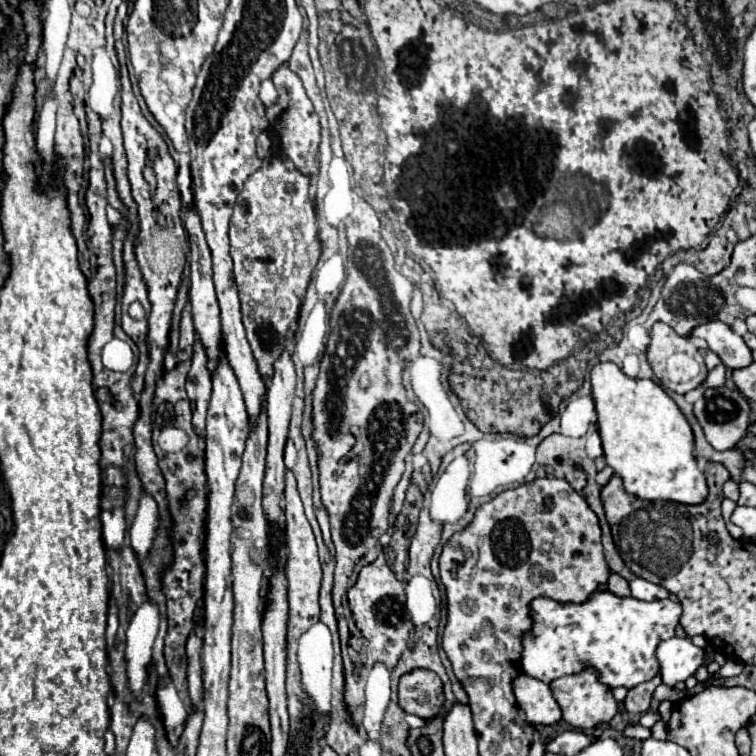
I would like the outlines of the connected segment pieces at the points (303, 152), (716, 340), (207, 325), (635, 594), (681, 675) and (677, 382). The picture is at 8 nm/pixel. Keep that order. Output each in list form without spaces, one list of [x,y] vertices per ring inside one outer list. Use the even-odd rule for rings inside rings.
[[[288,62],[276,68],[276,74],[270,78],[278,90],[278,100],[274,106],[266,108],[270,120],[270,132],[276,140],[278,156],[288,158],[304,176],[314,176],[320,166],[318,144],[320,144],[320,118],[312,106],[312,100],[306,96],[304,84],[296,72],[288,68]]]
[[[712,320],[706,324],[700,324],[692,330],[692,336],[704,340],[712,352],[718,354],[722,364],[730,370],[744,368],[752,362],[752,352],[728,324],[720,320]]]
[[[192,206],[186,214],[184,224],[186,224],[186,230],[188,230],[188,238],[190,238],[190,308],[192,308],[194,332],[196,332],[196,338],[200,340],[200,344],[206,352],[206,358],[208,358],[206,368],[212,374],[212,370],[216,370],[216,362],[220,362],[220,342],[222,342],[220,308],[218,308],[214,282],[212,282],[212,256],[210,256],[210,250],[208,250],[204,232],[202,232],[200,216]]]
[[[634,578],[630,582],[630,592],[632,592],[632,598],[638,598],[638,600],[658,600],[658,598],[668,598],[668,590],[664,590],[662,586],[656,586],[644,578]]]
[[[670,638],[660,642],[656,648],[656,660],[660,664],[660,678],[662,684],[674,688],[678,682],[684,682],[686,678],[694,676],[694,672],[702,664],[710,664],[714,660],[714,654],[708,656],[702,648],[694,646],[690,638]]]
[[[656,322],[650,330],[650,344],[646,350],[646,358],[654,370],[654,376],[672,392],[678,394],[686,394],[690,390],[694,390],[696,386],[700,386],[708,374],[708,368],[704,364],[702,354],[698,352],[698,348],[694,344],[690,344],[690,340],[686,336],[678,336],[668,324]]]

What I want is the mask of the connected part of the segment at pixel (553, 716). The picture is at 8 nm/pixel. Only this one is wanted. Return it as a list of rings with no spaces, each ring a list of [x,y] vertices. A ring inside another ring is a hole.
[[[518,674],[512,680],[512,690],[516,696],[518,708],[524,712],[526,722],[530,724],[554,724],[562,718],[558,702],[552,698],[550,686],[528,678],[528,674]]]

